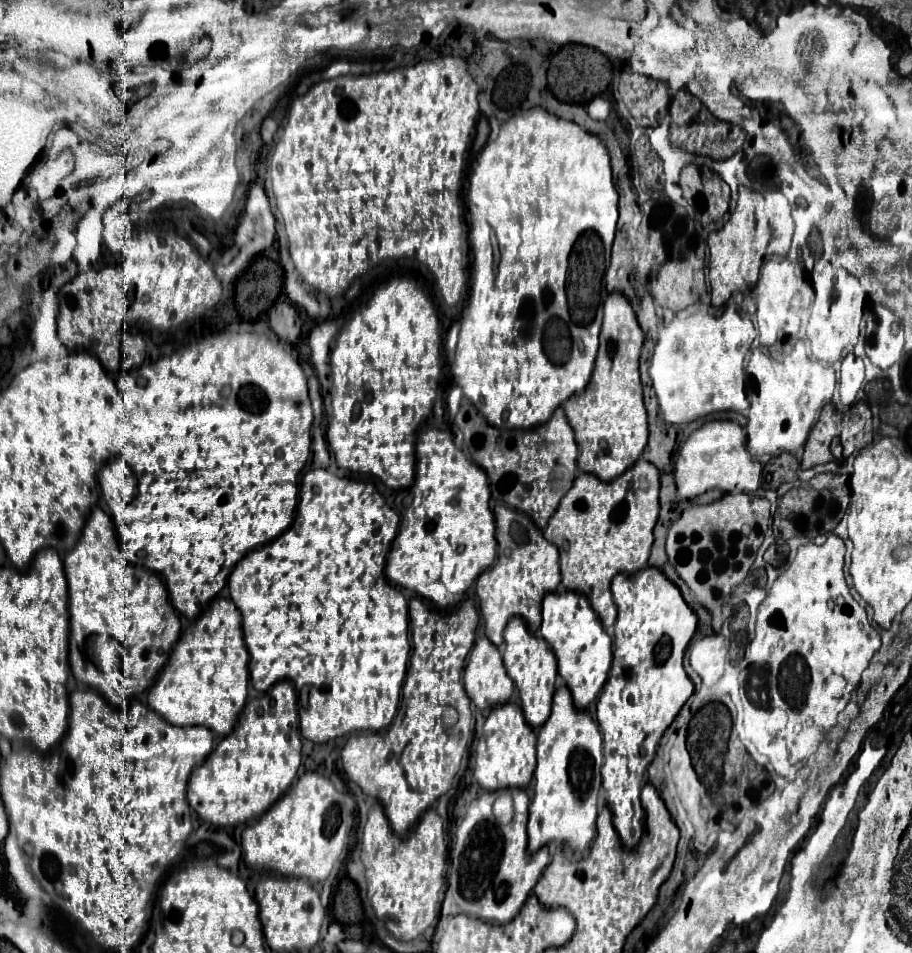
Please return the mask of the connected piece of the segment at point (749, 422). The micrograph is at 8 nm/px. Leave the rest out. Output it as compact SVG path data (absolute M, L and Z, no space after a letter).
M800 340L790 352L770 354L768 350L752 348L746 374L756 392L756 396L750 396L750 410L746 416L746 442L752 456L762 460L780 452L800 454L808 430L816 424L822 406L832 400L836 386L834 370L812 358L806 344Z

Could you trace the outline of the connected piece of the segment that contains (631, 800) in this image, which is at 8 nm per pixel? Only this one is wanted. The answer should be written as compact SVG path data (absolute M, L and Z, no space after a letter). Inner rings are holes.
M646 566L632 576L616 574L612 580L612 594L618 608L614 626L614 658L608 680L596 700L596 722L604 738L602 786L614 816L614 828L624 846L634 848L642 836L644 812L640 806L640 788L644 772L654 758L664 730L672 724L674 716L694 692L694 684L682 668L682 658L696 632L698 616L686 604L678 586L654 566ZM664 636L668 636L672 650L660 664L656 662L654 648Z

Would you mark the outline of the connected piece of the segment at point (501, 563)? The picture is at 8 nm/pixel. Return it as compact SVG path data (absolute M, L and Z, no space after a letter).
M498 504L494 508L494 516L498 556L494 564L478 576L476 594L482 618L486 622L486 636L496 646L500 646L504 626L512 616L524 618L532 632L538 630L542 598L546 592L554 592L560 586L560 562L556 546L544 538L542 530L532 522L528 514Z

